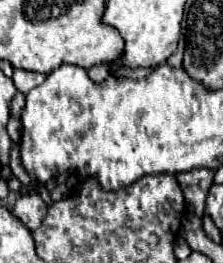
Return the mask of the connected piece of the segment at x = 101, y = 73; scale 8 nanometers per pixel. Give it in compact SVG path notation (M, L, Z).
M95 65L95 67L91 67L87 73L89 73L89 79L93 79L95 83L103 83L103 81L111 75L107 65Z

